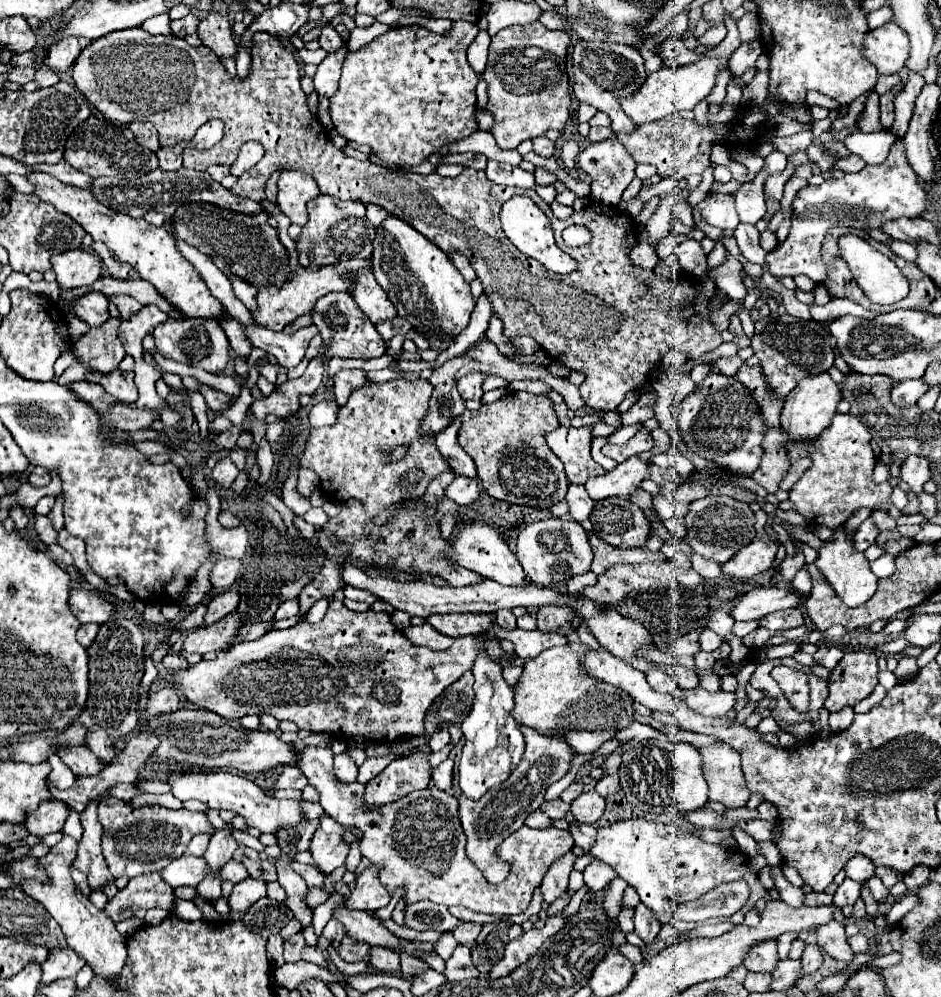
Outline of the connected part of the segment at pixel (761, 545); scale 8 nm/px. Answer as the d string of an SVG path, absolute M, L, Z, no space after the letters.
M757 511L755 519L756 535L751 543L743 551L739 551L739 555L735 555L735 559L729 559L721 567L721 571L729 577L753 577L757 573L767 571L775 561L777 543L771 541L771 537L765 531L767 515L763 511Z

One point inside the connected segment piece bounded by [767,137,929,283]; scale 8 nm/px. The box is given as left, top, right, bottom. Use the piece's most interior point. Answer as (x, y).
(865, 200)

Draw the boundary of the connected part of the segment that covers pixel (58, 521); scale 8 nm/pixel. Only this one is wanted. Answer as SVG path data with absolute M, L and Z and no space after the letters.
M61 494L56 496L53 509L48 514L49 519L52 522L53 527L57 532L64 528L64 516L63 516L63 498Z

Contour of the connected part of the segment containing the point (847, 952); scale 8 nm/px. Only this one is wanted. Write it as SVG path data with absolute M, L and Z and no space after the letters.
M831 921L819 927L815 935L817 935L817 945L829 957L837 961L845 961L845 963L851 963L855 959L855 953L851 953L851 945L847 943L847 937L845 937L845 925Z

